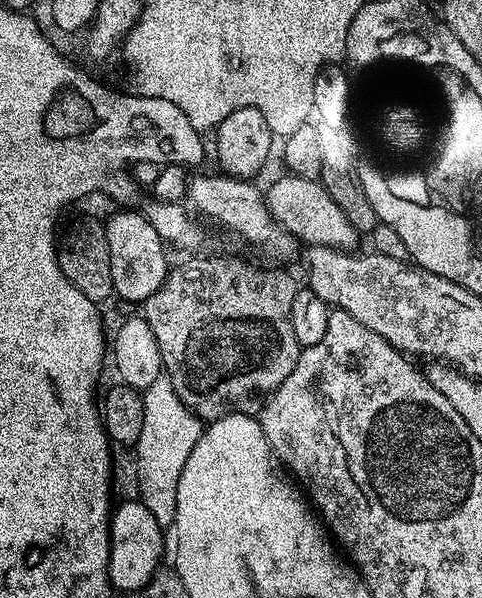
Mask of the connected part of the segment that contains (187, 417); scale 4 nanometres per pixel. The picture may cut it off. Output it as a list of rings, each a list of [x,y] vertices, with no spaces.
[[[161,376],[148,384],[148,388],[141,391],[141,396],[144,400],[144,428],[136,447],[137,497],[163,528],[170,528],[176,516],[176,488],[180,488],[180,472],[184,472],[184,464],[188,464],[188,456],[192,456],[196,440],[200,440],[204,423],[187,408],[180,396],[176,396],[176,388],[172,388],[172,380],[168,377]]]

